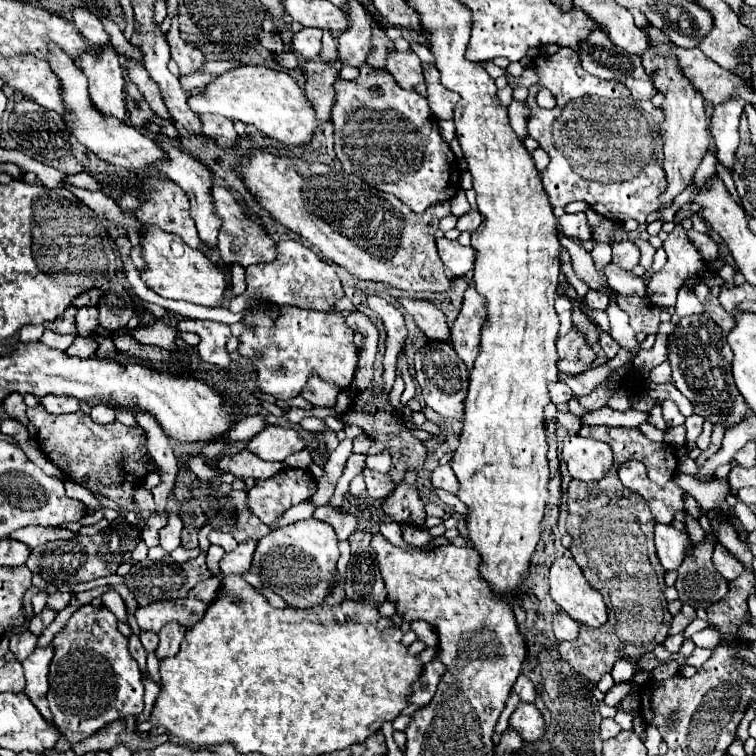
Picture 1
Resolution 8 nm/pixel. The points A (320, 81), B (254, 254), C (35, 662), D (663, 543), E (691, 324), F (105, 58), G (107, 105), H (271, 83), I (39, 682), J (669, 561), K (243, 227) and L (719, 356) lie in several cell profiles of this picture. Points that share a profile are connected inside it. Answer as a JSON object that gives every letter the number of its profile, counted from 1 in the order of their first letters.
{"A":1,"B":2,"C":3,"D":4,"E":5,"F":6,"G":6,"H":7,"I":3,"J":4,"K":2,"L":5}

